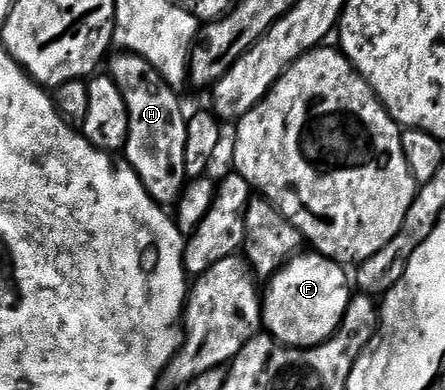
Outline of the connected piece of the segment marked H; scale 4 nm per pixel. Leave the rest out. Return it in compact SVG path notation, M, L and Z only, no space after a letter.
M114 52L108 58L108 76L120 88L124 104L128 104L128 140L124 160L140 176L140 184L163 208L170 208L183 197L188 186L184 152L188 146L187 111L182 111L179 91L166 83L144 60L135 54Z

